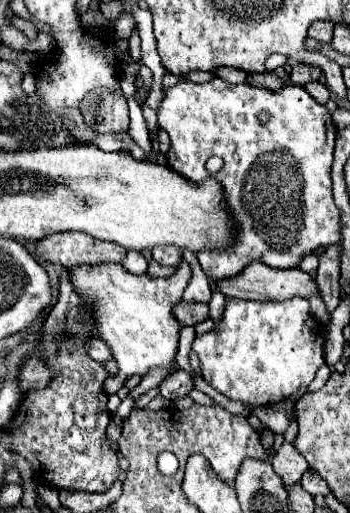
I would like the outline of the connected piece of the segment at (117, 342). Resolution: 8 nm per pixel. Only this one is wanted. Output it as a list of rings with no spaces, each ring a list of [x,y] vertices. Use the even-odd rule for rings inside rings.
[[[181,262],[177,272],[169,278],[149,278],[147,274],[135,276],[127,272],[121,264],[101,264],[101,266],[79,266],[71,272],[71,282],[75,290],[93,308],[99,336],[113,348],[119,372],[107,378],[103,388],[107,394],[121,390],[127,378],[133,374],[145,376],[151,368],[175,366],[181,324],[173,316],[173,308],[181,302],[183,290],[189,284],[193,272],[189,262]]]

